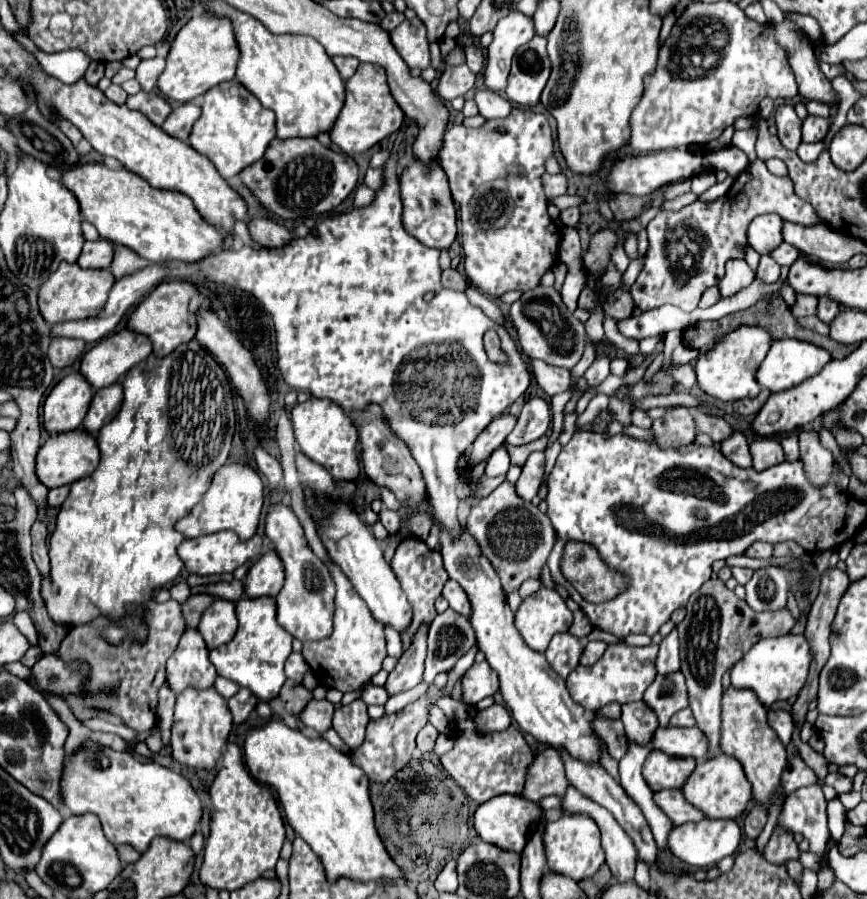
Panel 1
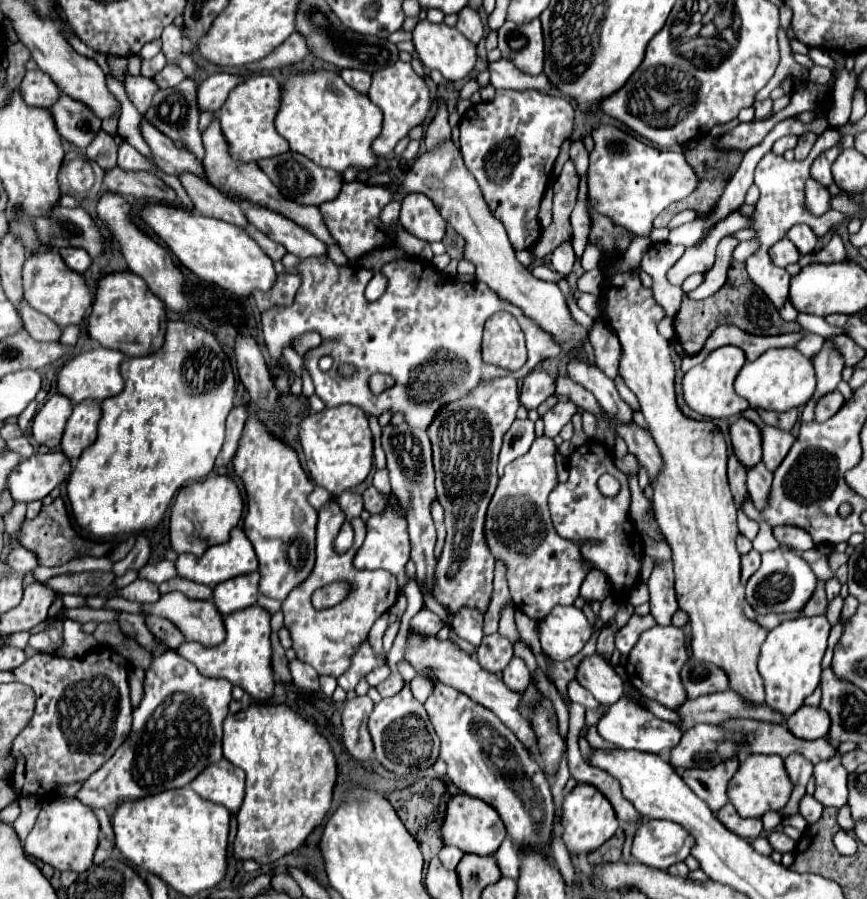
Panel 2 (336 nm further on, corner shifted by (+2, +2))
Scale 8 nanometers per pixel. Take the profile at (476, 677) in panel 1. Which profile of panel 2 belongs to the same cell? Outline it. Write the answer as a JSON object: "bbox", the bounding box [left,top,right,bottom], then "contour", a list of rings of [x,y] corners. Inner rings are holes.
{"bbox":[477,632,513,674],"contour":[[[499,632],[485,636],[477,650],[479,664],[493,674],[503,672],[503,668],[509,664],[511,658],[513,658],[513,646],[511,646],[509,638],[501,636]]]}

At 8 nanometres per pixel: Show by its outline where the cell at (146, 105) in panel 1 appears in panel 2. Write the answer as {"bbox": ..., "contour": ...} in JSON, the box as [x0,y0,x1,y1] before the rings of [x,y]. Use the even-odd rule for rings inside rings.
{"bbox":[145,78,203,162],"contour":[[[187,78],[175,88],[167,88],[155,94],[153,104],[145,118],[161,130],[165,136],[169,136],[173,142],[181,142],[185,150],[195,154],[195,158],[201,162],[203,160],[203,142],[201,142],[201,132],[199,132],[199,104],[197,104],[197,82]]]}

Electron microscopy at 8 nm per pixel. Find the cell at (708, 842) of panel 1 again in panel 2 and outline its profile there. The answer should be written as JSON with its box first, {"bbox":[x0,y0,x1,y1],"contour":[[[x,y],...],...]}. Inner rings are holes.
{"bbox":[631,820,693,870],"contour":[[[643,820],[637,828],[631,854],[637,862],[651,868],[667,870],[671,864],[683,862],[691,848],[693,838],[683,826],[669,820]]]}

